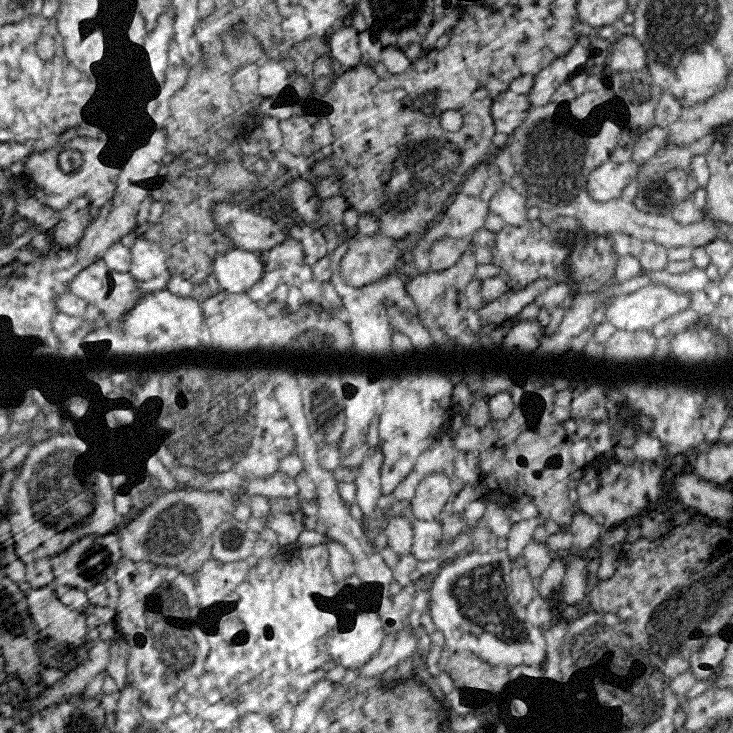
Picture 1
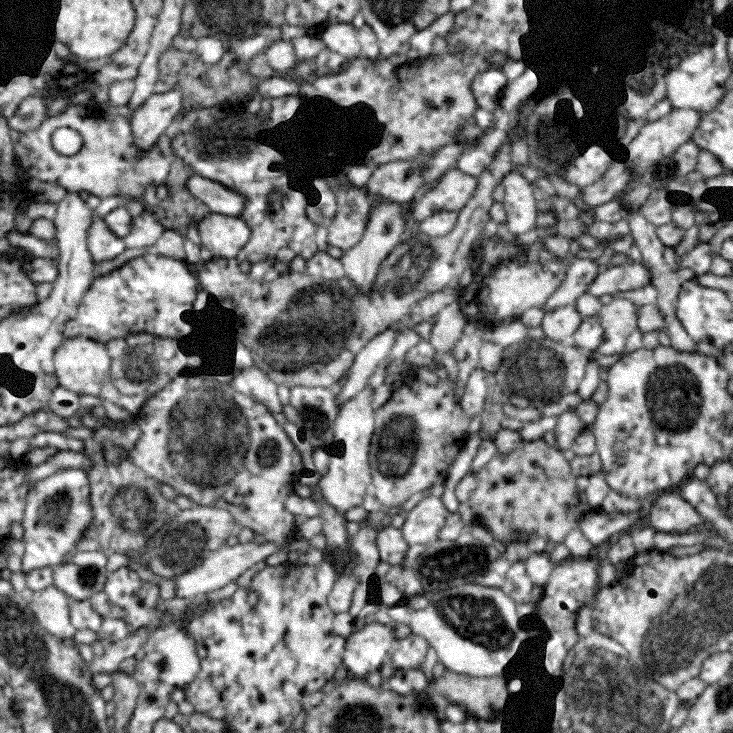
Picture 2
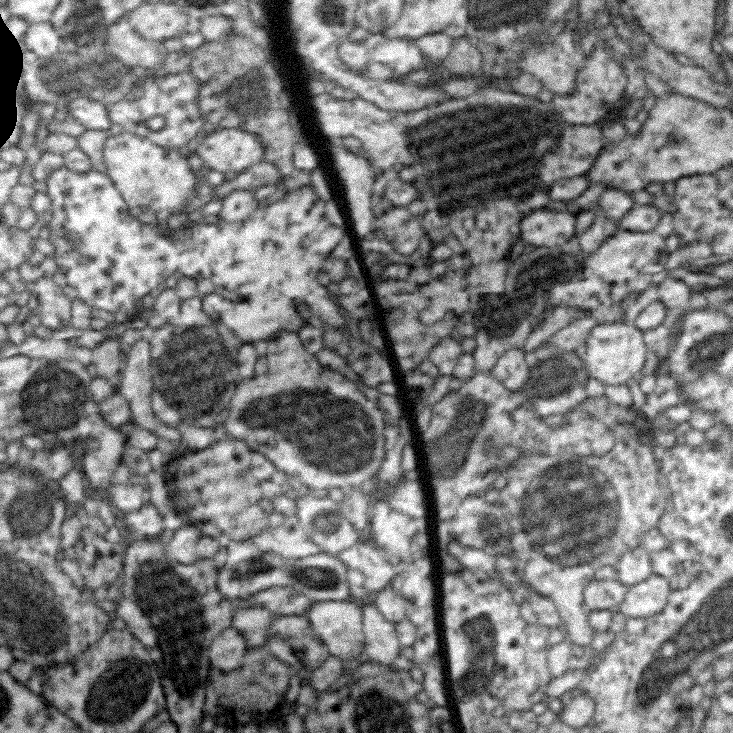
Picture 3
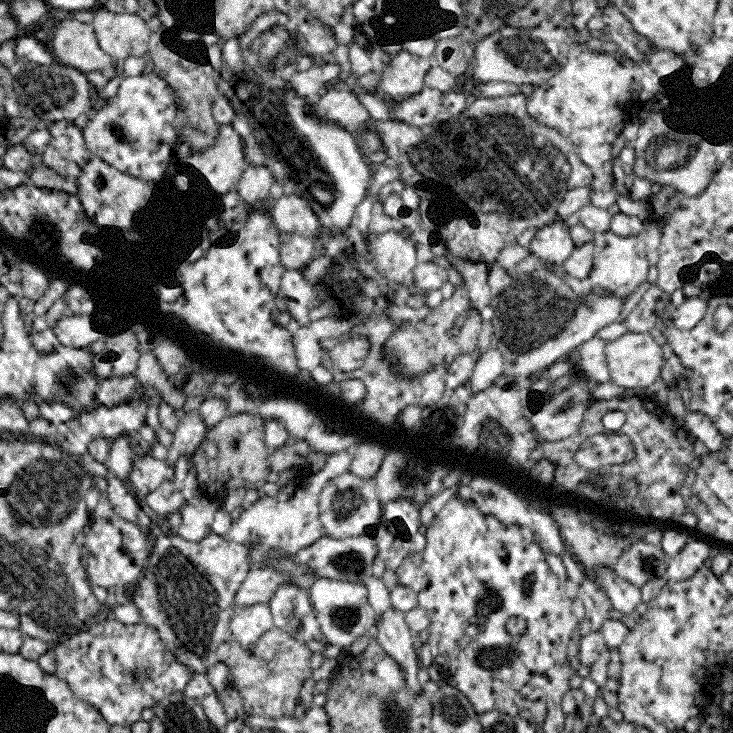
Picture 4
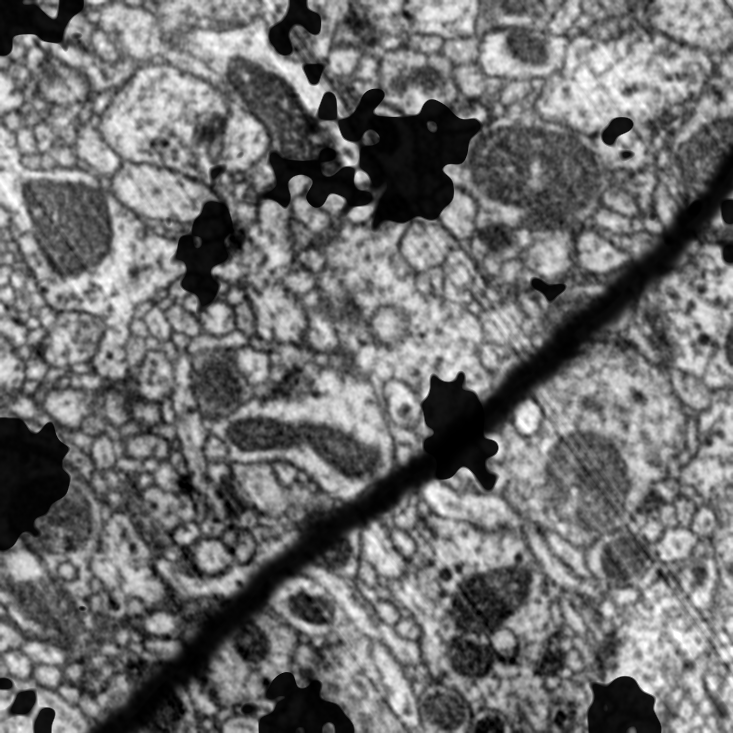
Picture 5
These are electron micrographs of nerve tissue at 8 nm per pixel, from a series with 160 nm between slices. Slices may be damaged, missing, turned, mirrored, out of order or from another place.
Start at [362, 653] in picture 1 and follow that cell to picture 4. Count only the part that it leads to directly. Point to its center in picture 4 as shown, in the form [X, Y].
[343, 612]

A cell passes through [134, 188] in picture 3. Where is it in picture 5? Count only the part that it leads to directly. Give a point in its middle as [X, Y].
[158, 194]

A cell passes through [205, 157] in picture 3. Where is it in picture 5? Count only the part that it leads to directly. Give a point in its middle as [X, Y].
[245, 138]

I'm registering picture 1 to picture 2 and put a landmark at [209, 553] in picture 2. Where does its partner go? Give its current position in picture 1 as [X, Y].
[209, 534]

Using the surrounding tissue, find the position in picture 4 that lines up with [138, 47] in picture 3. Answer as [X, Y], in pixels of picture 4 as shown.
[103, 64]

